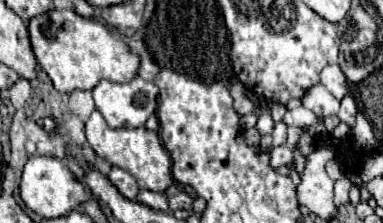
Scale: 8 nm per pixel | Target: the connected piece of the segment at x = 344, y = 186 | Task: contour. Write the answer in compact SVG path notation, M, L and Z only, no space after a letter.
M338 180L334 184L334 204L336 206L342 206L348 202L348 192L352 188L352 182L350 180Z

